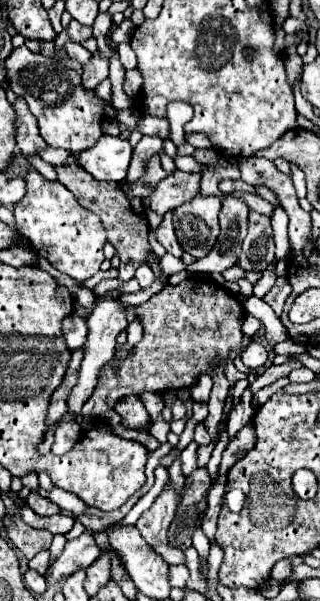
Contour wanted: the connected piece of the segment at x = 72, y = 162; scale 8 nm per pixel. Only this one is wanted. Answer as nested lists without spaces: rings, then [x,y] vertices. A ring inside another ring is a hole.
[[[157,154],[147,160],[145,174],[137,182],[127,182],[127,180],[123,180],[123,182],[99,182],[99,180],[93,180],[93,176],[81,168],[81,164],[75,156],[71,156],[61,166],[55,166],[55,172],[57,172],[57,182],[61,182],[65,188],[69,188],[81,206],[85,206],[85,208],[89,208],[101,216],[105,230],[107,230],[107,240],[115,246],[115,250],[121,258],[121,266],[119,266],[119,280],[121,282],[131,280],[135,270],[141,264],[151,264],[149,262],[151,246],[149,246],[149,238],[147,238],[151,228],[149,228],[147,216],[143,212],[145,210],[143,200],[147,196],[151,196],[155,186],[167,176],[165,170],[161,168]]]

